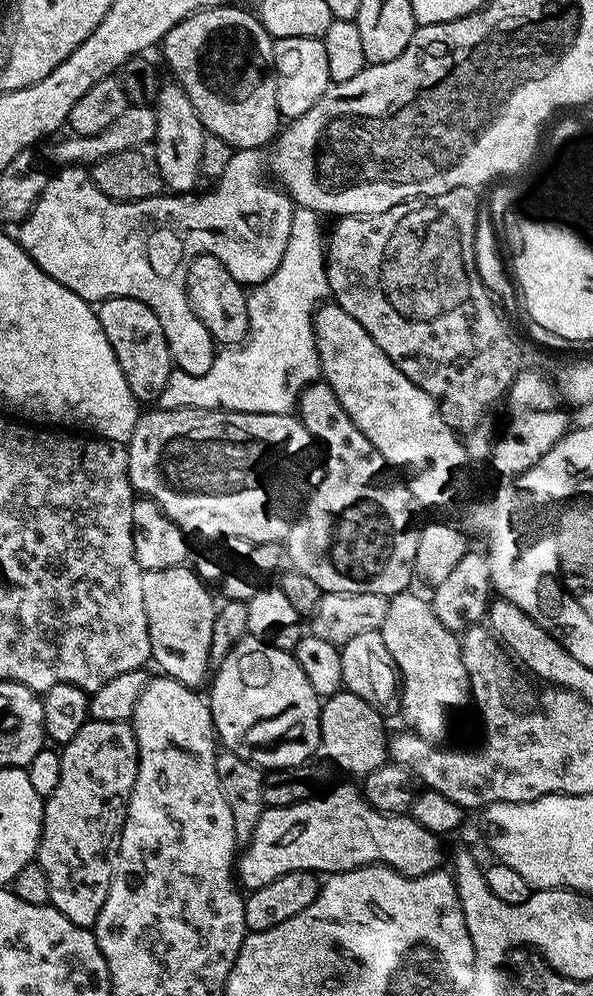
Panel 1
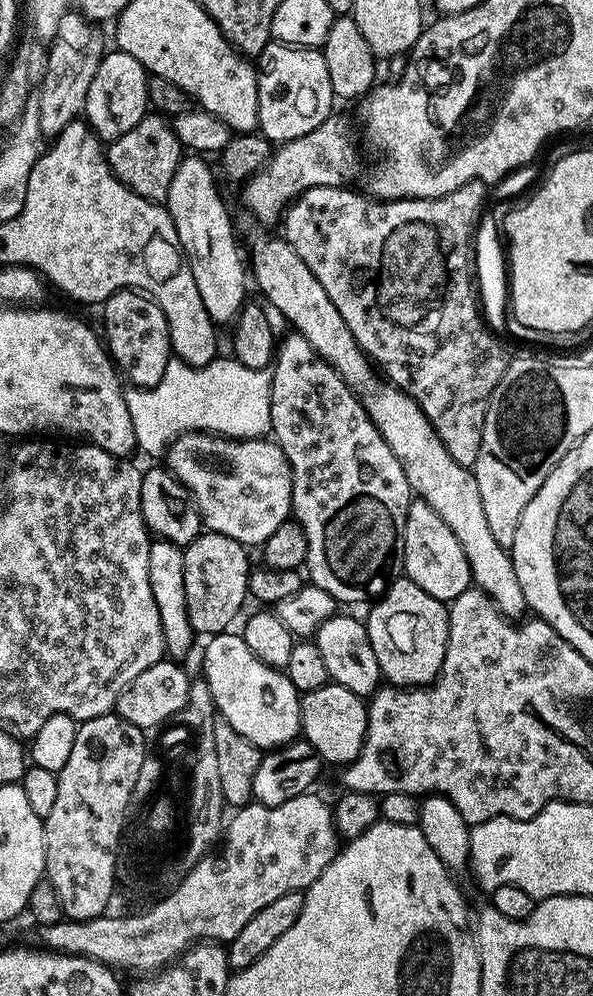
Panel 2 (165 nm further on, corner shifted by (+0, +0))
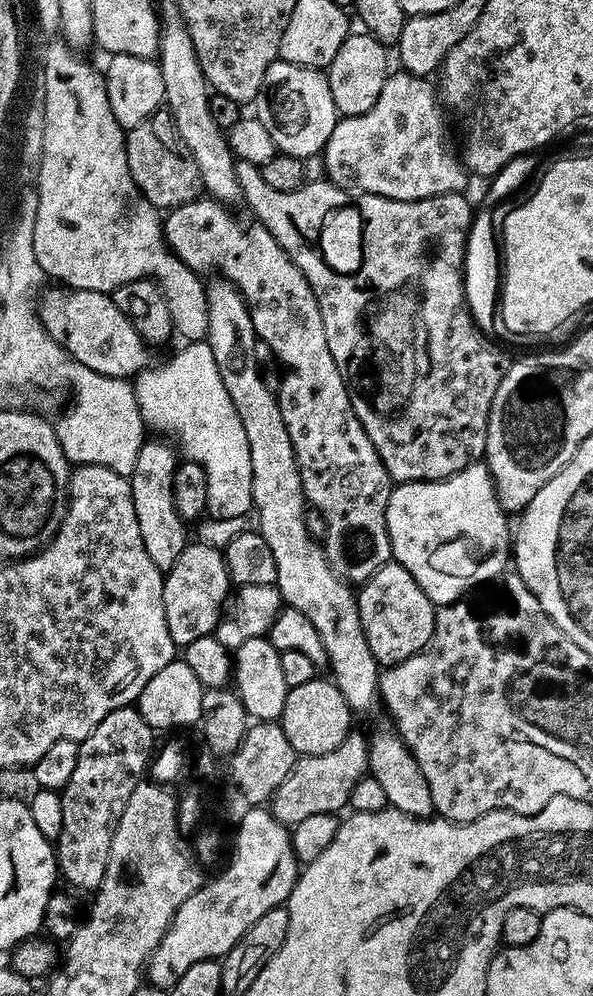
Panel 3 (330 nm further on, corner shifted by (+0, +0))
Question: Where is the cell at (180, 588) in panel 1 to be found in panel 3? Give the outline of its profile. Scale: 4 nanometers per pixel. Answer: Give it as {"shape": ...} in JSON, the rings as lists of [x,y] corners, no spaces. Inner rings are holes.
{"shape":[[[160,438],[145,439],[130,473],[134,514],[138,514],[138,530],[142,530],[142,546],[146,546],[146,554],[150,554],[154,566],[162,570],[174,566],[178,554],[182,554],[186,543],[184,537],[186,522],[176,513],[172,493],[174,474],[178,467],[176,456],[178,457],[177,449],[171,443]]]}

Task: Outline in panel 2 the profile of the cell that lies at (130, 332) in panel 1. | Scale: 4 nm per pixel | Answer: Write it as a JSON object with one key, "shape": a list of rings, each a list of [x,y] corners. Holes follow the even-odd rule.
{"shape":[[[139,290],[115,292],[111,298],[103,301],[103,308],[102,340],[123,379],[134,388],[158,386],[168,361],[174,356],[166,314],[162,314],[155,300]]]}

